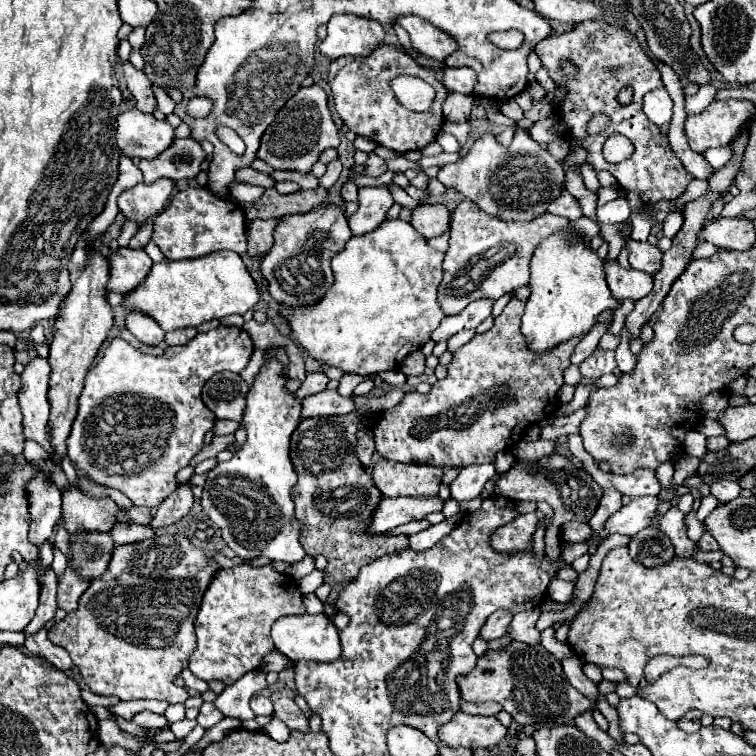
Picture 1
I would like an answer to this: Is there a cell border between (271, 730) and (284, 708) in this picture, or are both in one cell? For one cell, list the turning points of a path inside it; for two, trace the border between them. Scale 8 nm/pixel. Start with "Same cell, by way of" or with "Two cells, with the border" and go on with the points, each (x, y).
Two cells, with the border (274, 716), (282, 720), (284, 724), (287, 724), (291, 731)

